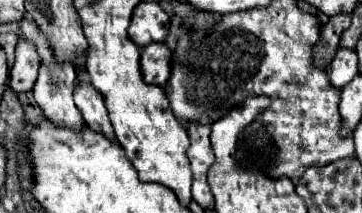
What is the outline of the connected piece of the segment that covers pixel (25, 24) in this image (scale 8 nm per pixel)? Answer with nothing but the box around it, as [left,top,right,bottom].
[18,17,86,131]

